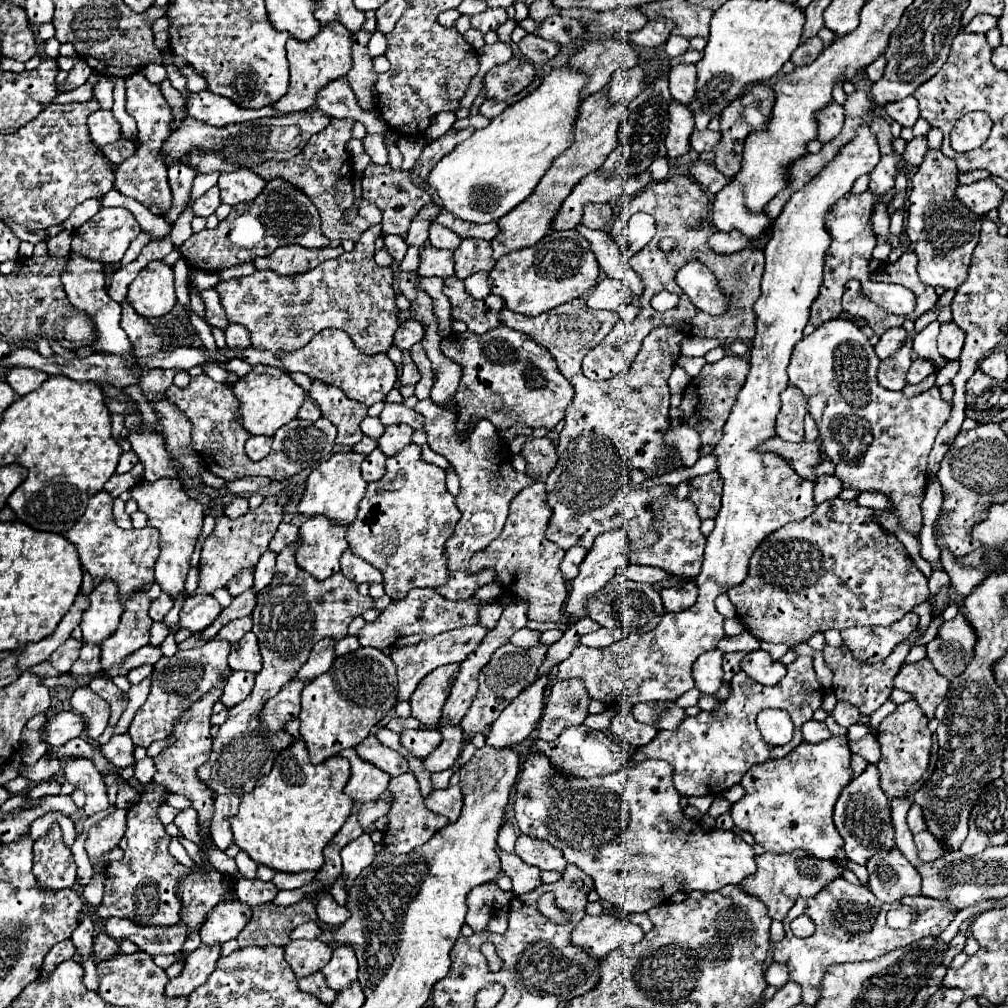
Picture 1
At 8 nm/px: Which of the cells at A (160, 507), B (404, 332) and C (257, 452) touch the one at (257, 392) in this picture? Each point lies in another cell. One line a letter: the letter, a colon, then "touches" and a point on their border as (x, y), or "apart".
A: apart
B: apart
C: touches (261, 434)

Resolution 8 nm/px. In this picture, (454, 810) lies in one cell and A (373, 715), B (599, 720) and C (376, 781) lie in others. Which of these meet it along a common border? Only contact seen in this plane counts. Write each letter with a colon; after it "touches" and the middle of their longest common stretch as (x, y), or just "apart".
A: apart
B: apart
C: apart

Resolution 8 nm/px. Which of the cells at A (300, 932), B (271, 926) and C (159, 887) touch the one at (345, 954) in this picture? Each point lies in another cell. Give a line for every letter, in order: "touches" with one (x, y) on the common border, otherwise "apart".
A: apart
B: apart
C: apart

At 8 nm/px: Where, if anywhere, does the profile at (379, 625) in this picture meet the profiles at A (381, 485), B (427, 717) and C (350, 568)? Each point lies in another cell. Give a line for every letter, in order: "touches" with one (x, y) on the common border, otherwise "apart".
A: touches (412, 589)
B: apart
C: apart

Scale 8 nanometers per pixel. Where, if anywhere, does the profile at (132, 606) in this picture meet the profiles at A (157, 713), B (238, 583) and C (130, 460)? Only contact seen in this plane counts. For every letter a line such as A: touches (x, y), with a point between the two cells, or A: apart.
A: apart
B: apart
C: apart

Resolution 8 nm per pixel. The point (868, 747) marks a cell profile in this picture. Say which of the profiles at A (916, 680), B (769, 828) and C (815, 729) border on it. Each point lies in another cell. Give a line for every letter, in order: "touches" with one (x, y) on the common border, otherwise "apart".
A: apart
B: touches (848, 747)
C: apart

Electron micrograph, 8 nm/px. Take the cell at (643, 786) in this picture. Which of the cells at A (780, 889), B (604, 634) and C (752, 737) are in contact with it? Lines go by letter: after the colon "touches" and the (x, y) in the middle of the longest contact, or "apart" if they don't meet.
A: touches (753, 873)
B: apart
C: touches (664, 761)

